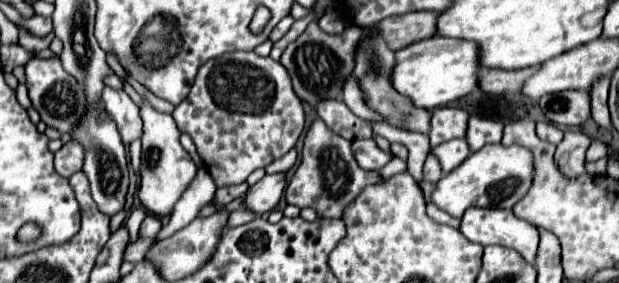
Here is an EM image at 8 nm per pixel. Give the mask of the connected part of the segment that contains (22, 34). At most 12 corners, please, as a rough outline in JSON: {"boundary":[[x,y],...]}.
{"boundary":[[19,28],[18,43],[31,52],[47,49],[54,33],[40,38]]}

